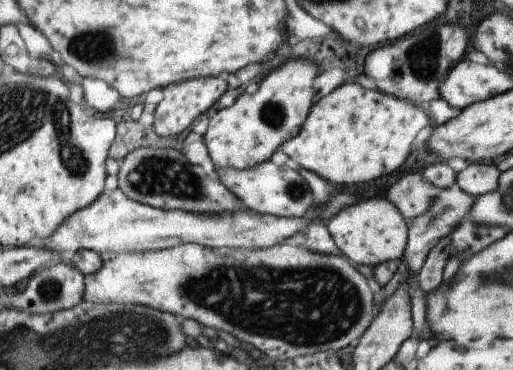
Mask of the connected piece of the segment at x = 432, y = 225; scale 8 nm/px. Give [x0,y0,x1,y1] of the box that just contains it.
[399,184,475,273]

